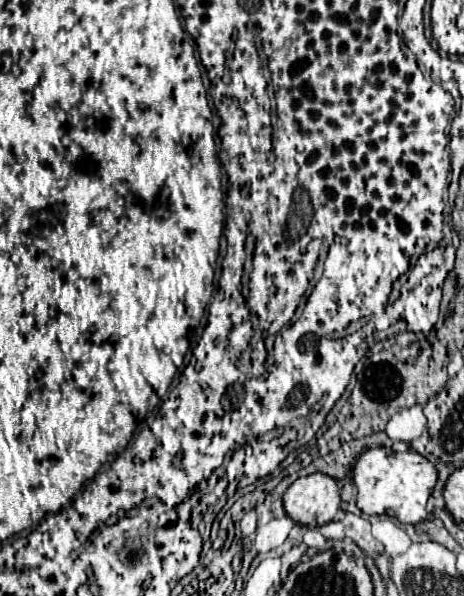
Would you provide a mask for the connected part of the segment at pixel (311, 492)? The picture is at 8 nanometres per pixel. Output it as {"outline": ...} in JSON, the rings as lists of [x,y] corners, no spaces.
{"outline":[[[324,473],[300,477],[284,493],[284,509],[288,517],[306,527],[322,527],[334,521],[340,503],[342,499],[336,479]]]}

